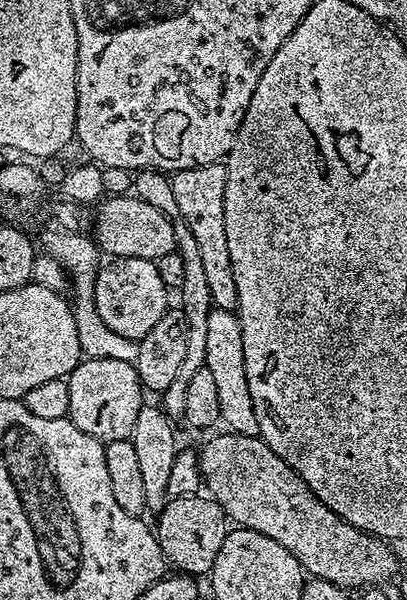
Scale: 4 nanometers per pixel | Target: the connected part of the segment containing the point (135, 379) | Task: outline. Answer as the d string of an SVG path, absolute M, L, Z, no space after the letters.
M89 357L80 361L70 377L66 378L66 383L69 387L69 420L77 427L81 427L81 431L85 431L85 435L93 435L93 439L104 443L125 441L130 438L133 427L137 423L137 415L141 415L145 404L145 398L143 398L145 390L132 362Z

